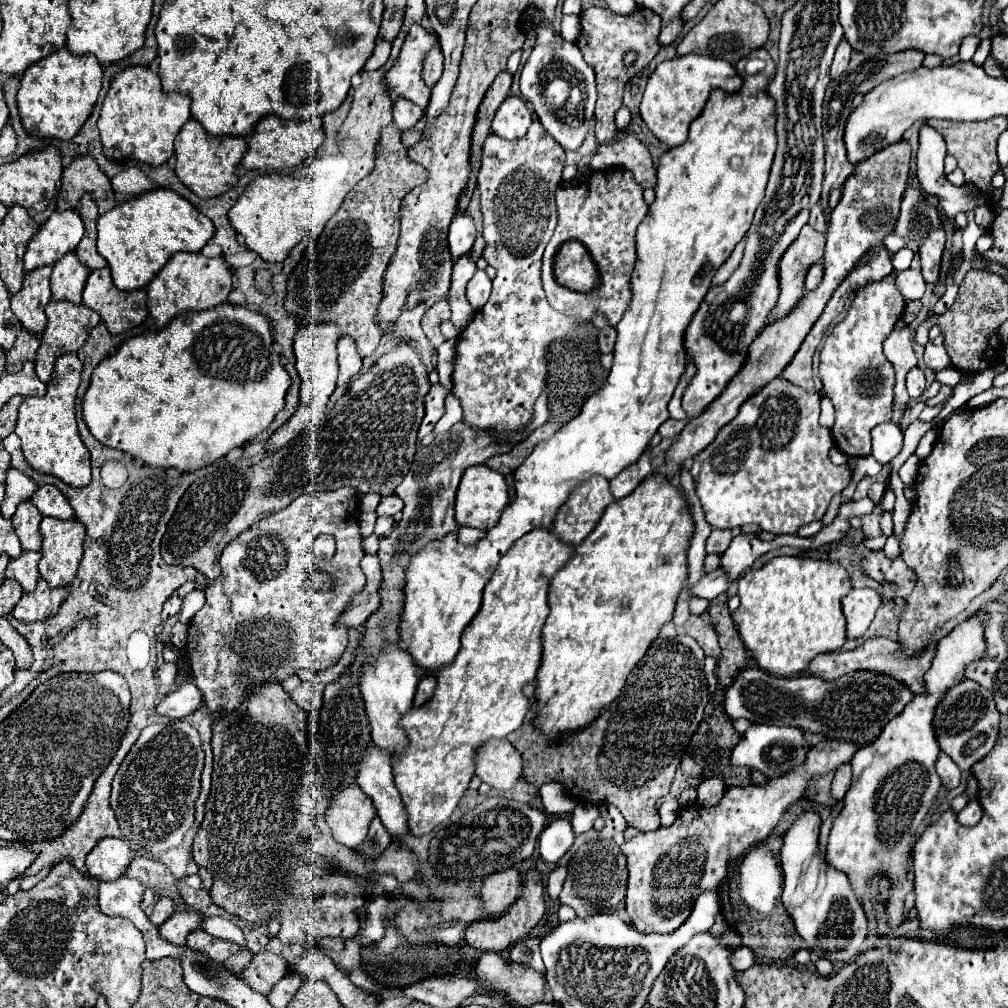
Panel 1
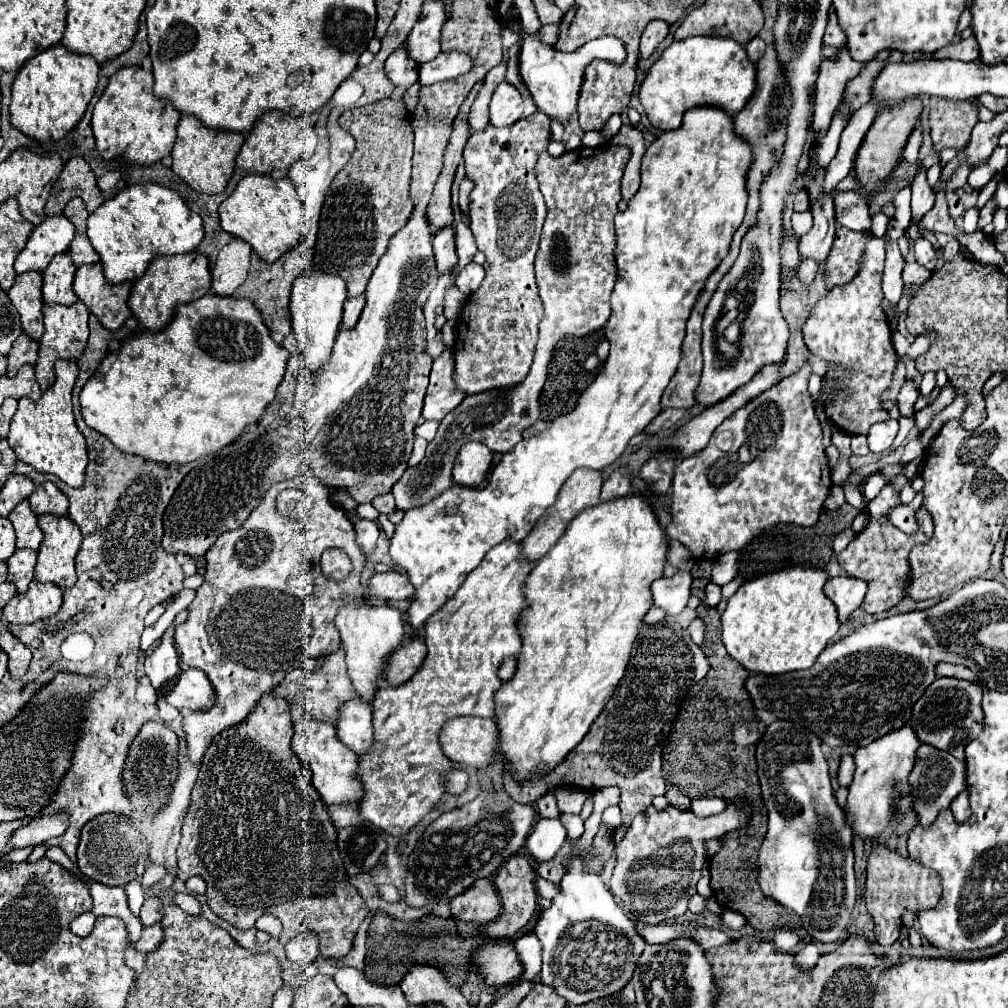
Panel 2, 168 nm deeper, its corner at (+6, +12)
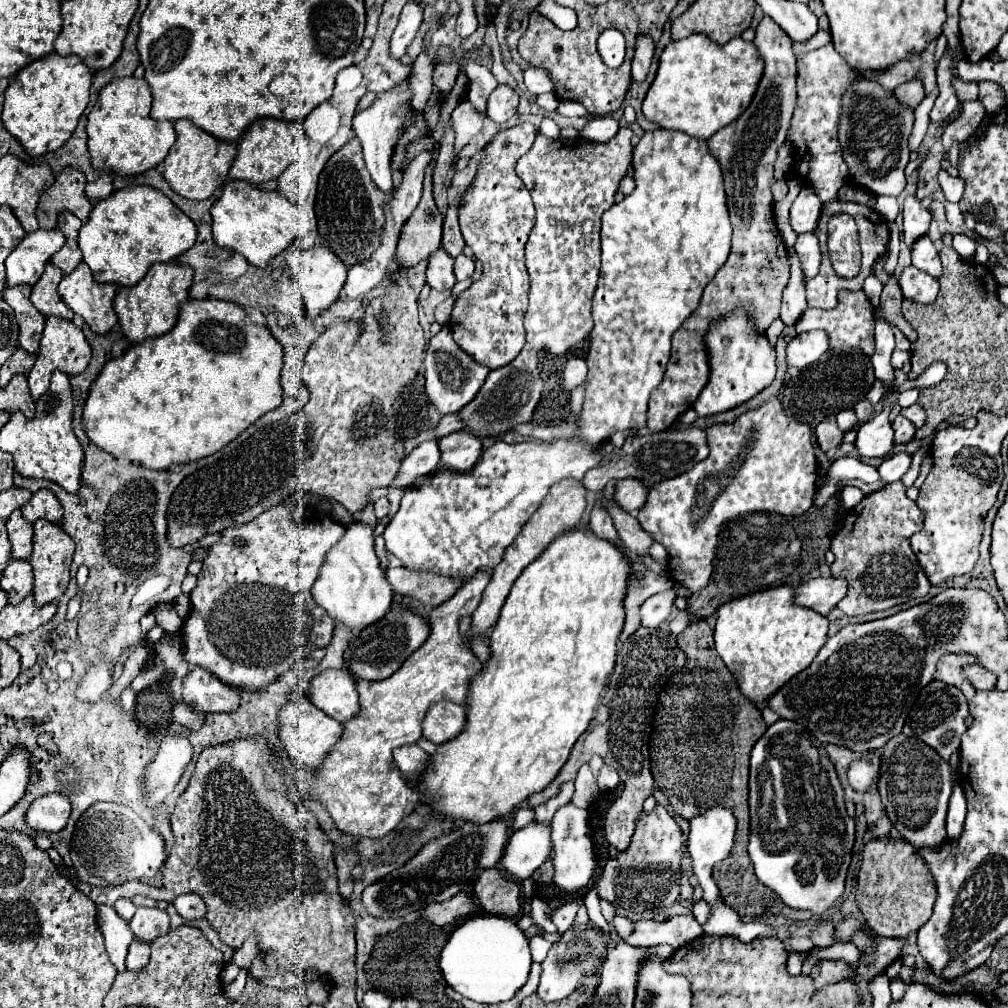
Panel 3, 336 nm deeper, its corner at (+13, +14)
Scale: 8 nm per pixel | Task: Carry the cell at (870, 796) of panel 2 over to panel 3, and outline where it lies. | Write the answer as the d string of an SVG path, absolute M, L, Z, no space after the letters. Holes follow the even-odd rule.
M880 750L864 754L860 760L854 760L848 768L848 782L856 792L866 794L872 786L878 784L880 776Z

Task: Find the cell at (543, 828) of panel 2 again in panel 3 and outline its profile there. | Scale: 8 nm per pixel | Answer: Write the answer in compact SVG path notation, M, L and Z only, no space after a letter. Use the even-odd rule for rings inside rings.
M530 822L528 826L512 832L502 858L502 868L518 882L526 880L548 860L550 850L550 826L542 822Z

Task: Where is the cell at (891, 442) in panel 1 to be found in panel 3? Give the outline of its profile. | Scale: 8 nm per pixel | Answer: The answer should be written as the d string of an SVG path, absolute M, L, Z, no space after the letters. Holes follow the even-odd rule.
M880 412L872 420L862 424L854 444L862 458L886 456L894 446L894 432L892 432L888 414Z

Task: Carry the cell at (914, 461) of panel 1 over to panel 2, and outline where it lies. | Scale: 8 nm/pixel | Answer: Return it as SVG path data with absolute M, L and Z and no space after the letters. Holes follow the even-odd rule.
M871 474L871 476L865 478L863 484L861 484L861 494L863 494L863 498L865 498L867 502L873 500L885 484L887 484L887 480L885 480L883 476L879 476L879 474Z

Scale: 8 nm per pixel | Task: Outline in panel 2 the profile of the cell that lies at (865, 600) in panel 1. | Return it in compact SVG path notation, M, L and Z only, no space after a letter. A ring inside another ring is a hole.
M839 576L839 578L829 578L827 584L823 586L823 592L835 604L839 620L845 622L849 614L861 606L861 600L867 592L867 584L865 580L859 578Z

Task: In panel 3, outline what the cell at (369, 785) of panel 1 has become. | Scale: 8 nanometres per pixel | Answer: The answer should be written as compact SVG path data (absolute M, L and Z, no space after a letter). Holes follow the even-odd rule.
M326 670L310 684L312 704L342 726L360 714L360 702L352 674L342 670Z

